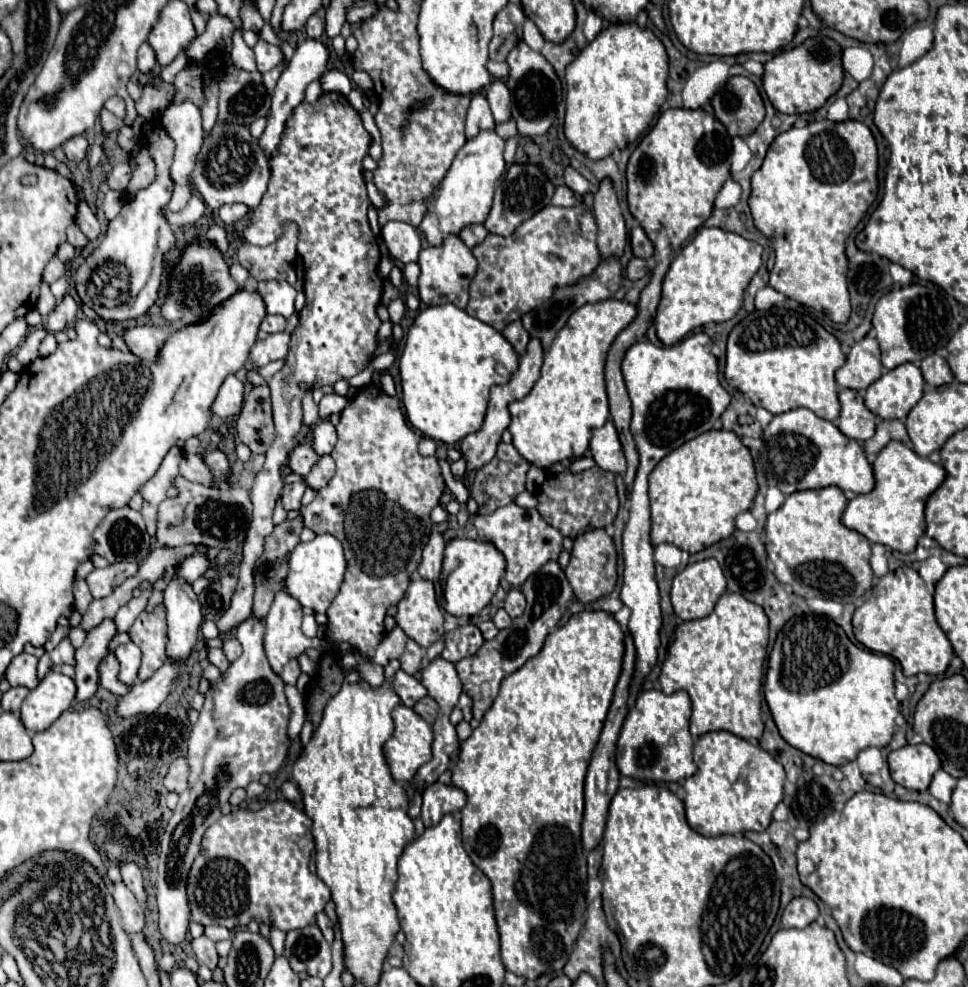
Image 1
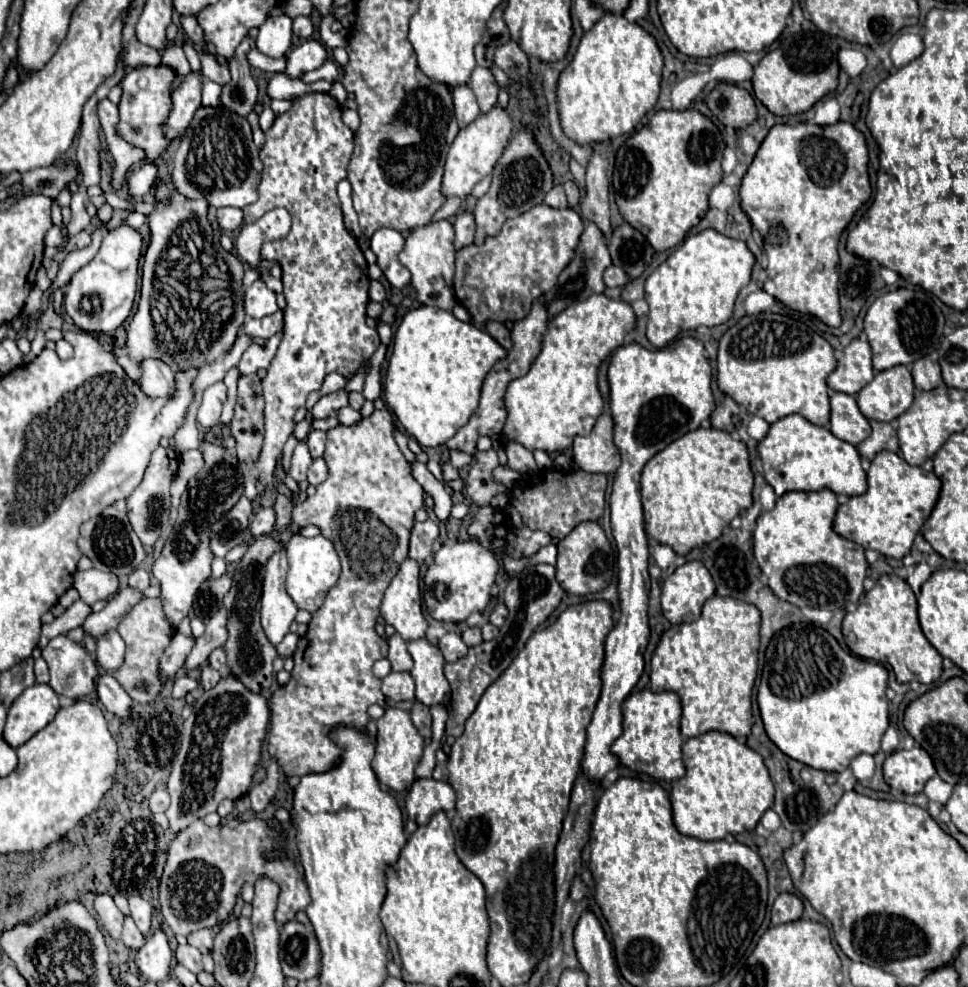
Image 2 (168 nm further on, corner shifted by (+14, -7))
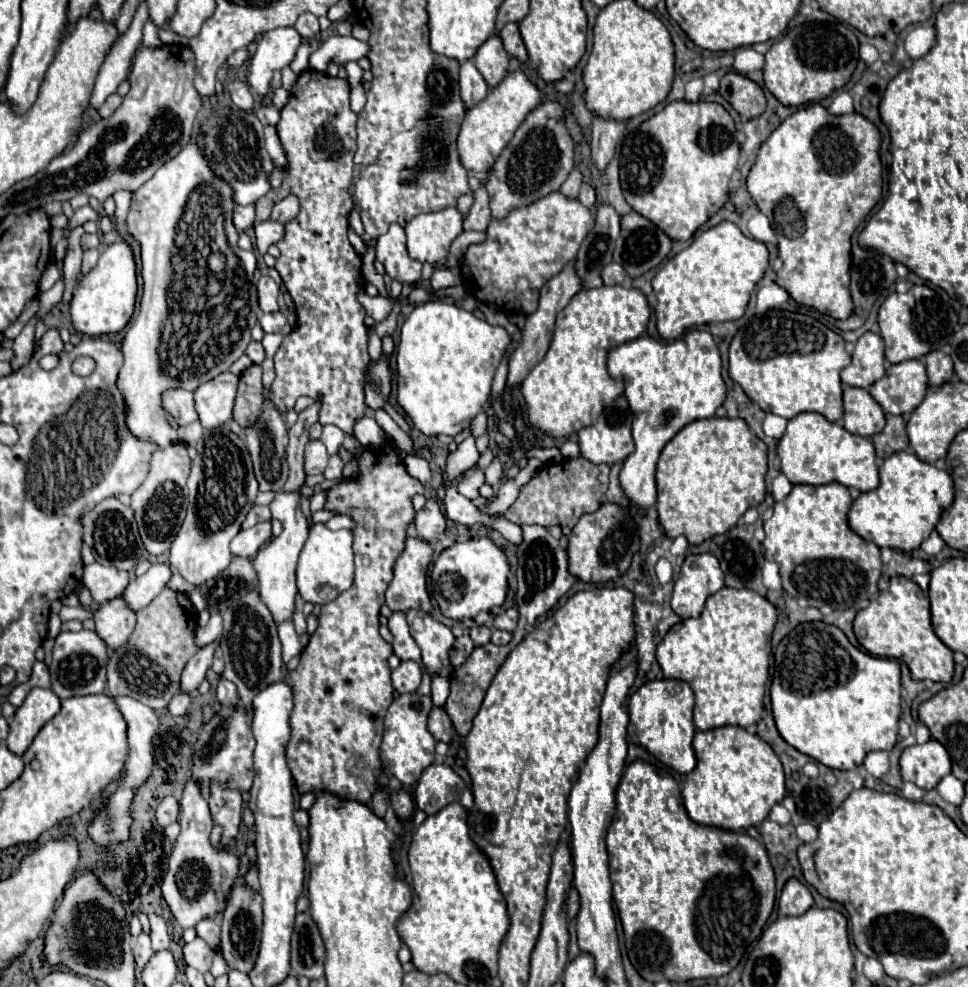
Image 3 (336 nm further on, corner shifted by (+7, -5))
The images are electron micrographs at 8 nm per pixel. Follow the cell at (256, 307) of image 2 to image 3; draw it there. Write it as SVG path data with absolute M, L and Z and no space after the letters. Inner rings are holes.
M263 276L257 282L259 290L259 306L263 312L277 312L279 310L279 286L271 276Z

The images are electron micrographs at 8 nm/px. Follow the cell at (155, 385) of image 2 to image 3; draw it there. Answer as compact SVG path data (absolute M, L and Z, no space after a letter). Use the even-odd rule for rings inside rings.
M169 388L163 396L163 408L173 414L173 418L179 422L179 426L185 426L193 420L197 420L197 410L193 404L193 392L183 388Z

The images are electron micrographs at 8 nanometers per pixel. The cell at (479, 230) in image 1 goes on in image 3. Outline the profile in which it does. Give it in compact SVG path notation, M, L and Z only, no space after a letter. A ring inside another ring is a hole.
M481 186L479 190L473 192L475 194L475 202L469 210L469 216L463 222L465 230L485 230L489 220L491 220L491 210L489 210L489 196L487 190Z

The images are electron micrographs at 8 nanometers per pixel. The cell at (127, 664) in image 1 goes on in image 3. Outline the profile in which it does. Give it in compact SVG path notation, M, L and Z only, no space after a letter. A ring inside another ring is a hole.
M115 598L95 612L95 632L105 640L107 648L117 650L125 640L129 640L135 628L135 614L125 606L123 598Z

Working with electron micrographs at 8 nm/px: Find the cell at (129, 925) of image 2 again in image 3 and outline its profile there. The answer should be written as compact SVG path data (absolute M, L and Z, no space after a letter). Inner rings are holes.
M141 932L135 940L135 946L133 946L133 954L135 954L135 962L137 962L137 968L141 970L145 966L145 962L151 958L153 954L153 948L151 948L151 940L149 940L149 934Z

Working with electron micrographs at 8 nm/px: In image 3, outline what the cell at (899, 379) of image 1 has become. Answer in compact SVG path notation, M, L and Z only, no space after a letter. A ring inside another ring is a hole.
M905 360L893 364L881 380L877 380L869 394L887 414L909 414L913 412L927 390L927 372L921 360Z

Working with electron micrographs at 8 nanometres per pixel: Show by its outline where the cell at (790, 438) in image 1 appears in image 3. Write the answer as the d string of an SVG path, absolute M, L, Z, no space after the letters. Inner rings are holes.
M801 412L787 422L787 430L777 444L777 454L781 458L781 472L791 484L817 486L839 482L847 488L853 486L859 492L869 492L879 486L875 448L871 440L849 434L843 426L827 422L817 412Z

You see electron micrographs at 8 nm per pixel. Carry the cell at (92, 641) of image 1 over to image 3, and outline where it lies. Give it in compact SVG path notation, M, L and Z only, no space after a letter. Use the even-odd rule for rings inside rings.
M153 564L147 574L137 576L129 582L129 586L125 588L125 594L123 594L125 604L133 612L139 612L165 588L171 574L173 574L173 570L169 564Z

